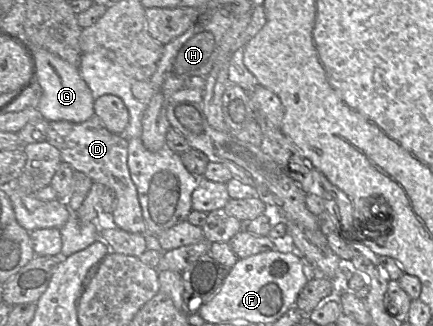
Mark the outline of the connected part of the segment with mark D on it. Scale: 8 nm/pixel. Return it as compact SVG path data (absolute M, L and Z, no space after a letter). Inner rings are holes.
M94 115L82 123L50 122L46 141L59 150L63 162L70 164L74 170L87 175L93 183L103 184L114 192L117 205L109 217L111 224L130 233L146 234L146 224L137 189L128 168L128 141L125 138L111 133Z

